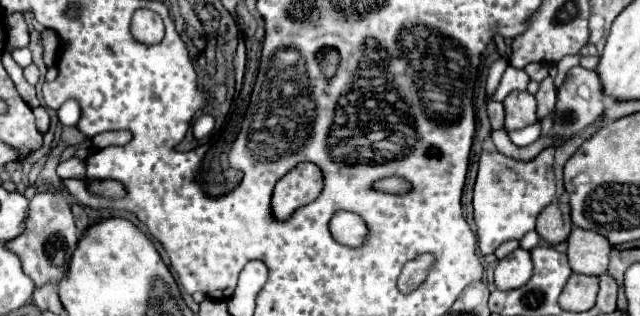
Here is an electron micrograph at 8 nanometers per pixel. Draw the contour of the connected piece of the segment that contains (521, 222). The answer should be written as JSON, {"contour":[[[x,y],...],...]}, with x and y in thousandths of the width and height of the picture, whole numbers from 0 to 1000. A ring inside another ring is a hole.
{"contour":[[[756,443],[747,563],[741,589],[741,696],[750,797],[772,804],[772,791],[797,759],[813,759],[822,734],[834,728],[838,684],[866,633],[869,576],[866,576],[866,468],[850,468],[834,506],[809,513],[781,487],[769,443]]]}

